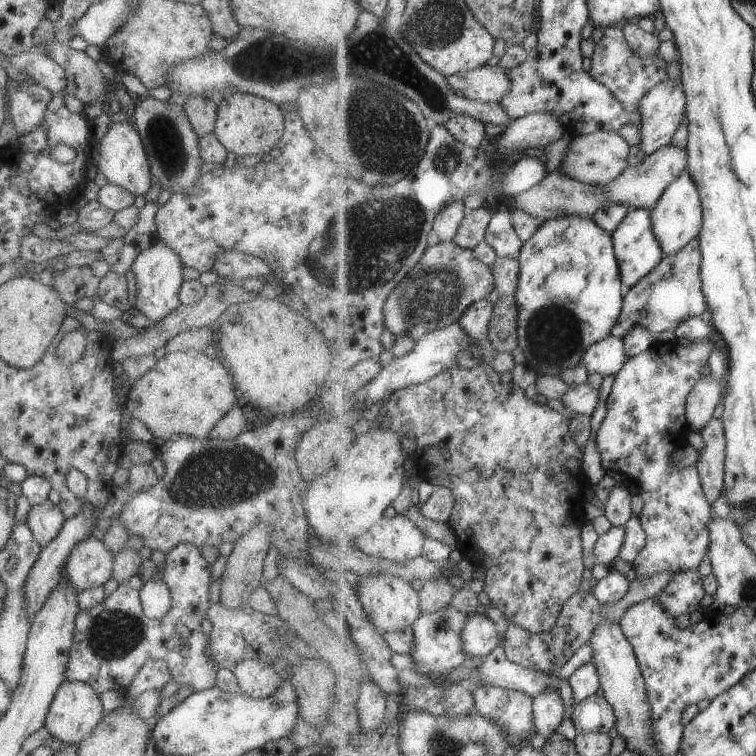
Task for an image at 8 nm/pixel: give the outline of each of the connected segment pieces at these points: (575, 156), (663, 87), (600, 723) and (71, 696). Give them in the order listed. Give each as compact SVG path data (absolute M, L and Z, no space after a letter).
M596 130L595 132L586 131L576 134L569 142L566 155L563 156L558 169L563 170L567 176L579 180L579 182L590 185L609 184L613 182L619 174L623 174L628 169L629 152L631 146L629 142L617 131Z
M671 76L650 90L641 100L639 112L643 116L643 126L640 129L639 149L646 156L656 150L672 144L675 132L682 123L686 122L688 95L685 94L684 85L675 82Z
M591 695L574 705L572 714L577 734L584 732L606 733L616 726L615 709L604 696Z
M63 680L49 702L49 710L43 726L52 738L58 738L62 743L77 745L85 736L91 734L93 727L103 718L103 708L97 698L97 693L85 682Z

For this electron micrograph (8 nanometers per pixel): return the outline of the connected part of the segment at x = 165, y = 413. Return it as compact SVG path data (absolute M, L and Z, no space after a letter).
M193 349L167 352L156 360L151 370L145 371L131 387L123 403L131 417L145 424L153 438L163 441L172 434L202 439L208 436L215 423L237 402L238 392L234 388L232 375L225 370L218 358L209 358L204 353Z

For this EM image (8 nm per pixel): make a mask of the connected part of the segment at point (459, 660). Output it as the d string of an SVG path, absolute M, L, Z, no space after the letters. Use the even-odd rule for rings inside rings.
M449 605L434 613L423 613L417 619L417 622L413 624L417 648L413 650L412 655L420 671L436 675L445 674L451 672L453 668L460 667L465 660L469 659L463 650L461 634L470 616L471 614L465 614L457 610L455 606ZM441 620L447 620L449 626L441 628Z

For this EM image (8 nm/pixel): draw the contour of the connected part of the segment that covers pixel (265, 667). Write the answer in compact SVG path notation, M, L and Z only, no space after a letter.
M245 658L237 662L231 671L241 693L252 699L267 698L281 686L278 668L259 660Z

